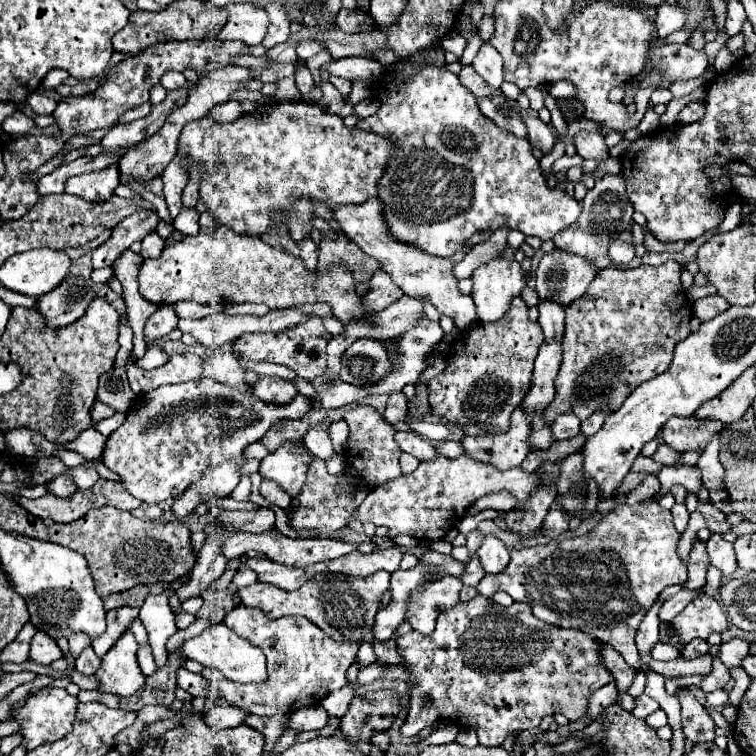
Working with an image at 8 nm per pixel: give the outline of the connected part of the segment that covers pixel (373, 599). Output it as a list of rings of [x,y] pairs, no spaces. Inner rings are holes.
[[[375,571],[367,579],[347,579],[339,575],[315,575],[297,591],[283,591],[269,583],[253,583],[239,591],[241,603],[247,607],[259,607],[269,617],[285,617],[285,615],[301,615],[323,629],[331,639],[337,641],[363,641],[363,637],[371,631],[375,613],[379,609],[383,593],[389,589],[389,571]]]

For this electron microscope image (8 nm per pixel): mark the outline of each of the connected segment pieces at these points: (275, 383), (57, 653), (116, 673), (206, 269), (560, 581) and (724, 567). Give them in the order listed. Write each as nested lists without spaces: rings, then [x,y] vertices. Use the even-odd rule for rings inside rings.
[[[261,375],[259,381],[253,385],[253,393],[257,395],[257,399],[261,399],[265,403],[285,405],[297,395],[297,387],[293,383],[289,383],[289,381]]]
[[[37,631],[37,633],[33,635],[31,649],[29,649],[29,659],[31,659],[33,663],[51,665],[53,661],[57,661],[57,659],[61,659],[61,657],[63,657],[63,655],[61,655],[61,649],[59,649],[59,645],[57,645],[51,637],[47,637],[47,635],[41,633],[41,631]]]
[[[127,631],[103,657],[95,677],[99,681],[99,693],[113,693],[117,697],[131,697],[145,685],[145,677],[137,665],[137,641]]]
[[[217,225],[215,229],[201,229],[201,233],[195,237],[183,237],[181,241],[165,247],[161,257],[143,261],[139,271],[139,293],[155,305],[165,305],[165,303],[173,305],[177,301],[219,303],[219,305],[265,303],[269,309],[283,309],[305,303],[327,303],[333,309],[333,315],[343,325],[351,321],[369,319],[373,315],[373,311],[365,311],[361,297],[355,293],[353,275],[343,265],[333,267],[329,273],[309,273],[303,265],[303,259],[293,257],[281,249],[275,249],[263,243],[259,237],[249,237],[249,235],[243,237],[221,225]]]
[[[655,499],[651,505],[617,505],[593,531],[583,537],[551,541],[531,549],[513,549],[507,569],[501,575],[485,575],[475,589],[485,597],[493,597],[497,591],[505,591],[515,601],[529,603],[537,619],[545,619],[557,627],[579,629],[589,637],[597,637],[621,653],[621,657],[633,669],[640,670],[641,660],[635,647],[635,631],[641,619],[665,587],[683,585],[687,581],[687,569],[677,555],[677,543],[679,533],[673,527],[671,513],[661,509]]]
[[[713,533],[707,541],[707,553],[711,559],[711,565],[717,567],[723,577],[731,577],[737,569],[737,561],[735,561],[735,553],[733,553],[733,543],[723,541],[723,537],[719,533]]]

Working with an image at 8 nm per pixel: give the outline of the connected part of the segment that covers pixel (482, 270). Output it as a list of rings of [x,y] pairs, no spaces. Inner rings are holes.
[[[493,257],[491,263],[479,267],[473,273],[473,301],[478,319],[483,323],[499,321],[515,295],[525,289],[525,273],[517,261],[507,261],[503,257]]]

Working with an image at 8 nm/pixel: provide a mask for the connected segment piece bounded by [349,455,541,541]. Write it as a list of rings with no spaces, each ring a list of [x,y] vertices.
[[[437,455],[431,461],[421,461],[413,473],[401,475],[373,489],[357,511],[353,511],[349,523],[353,519],[359,523],[371,521],[373,525],[389,527],[389,537],[407,533],[421,541],[435,541],[445,537],[445,533],[463,519],[463,513],[475,499],[495,491],[509,491],[515,495],[517,503],[525,503],[539,481],[537,473],[525,473],[519,467],[499,471],[491,465],[477,463],[467,455],[459,455],[455,459]]]

